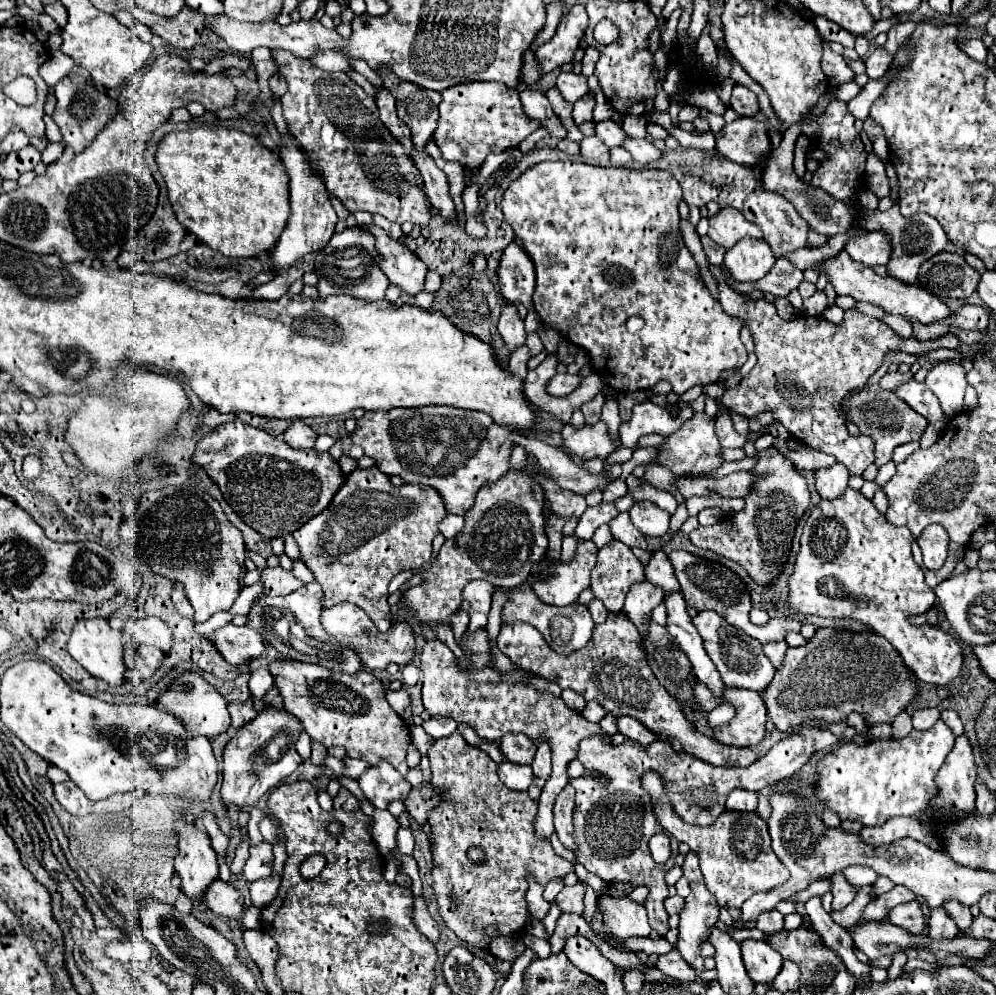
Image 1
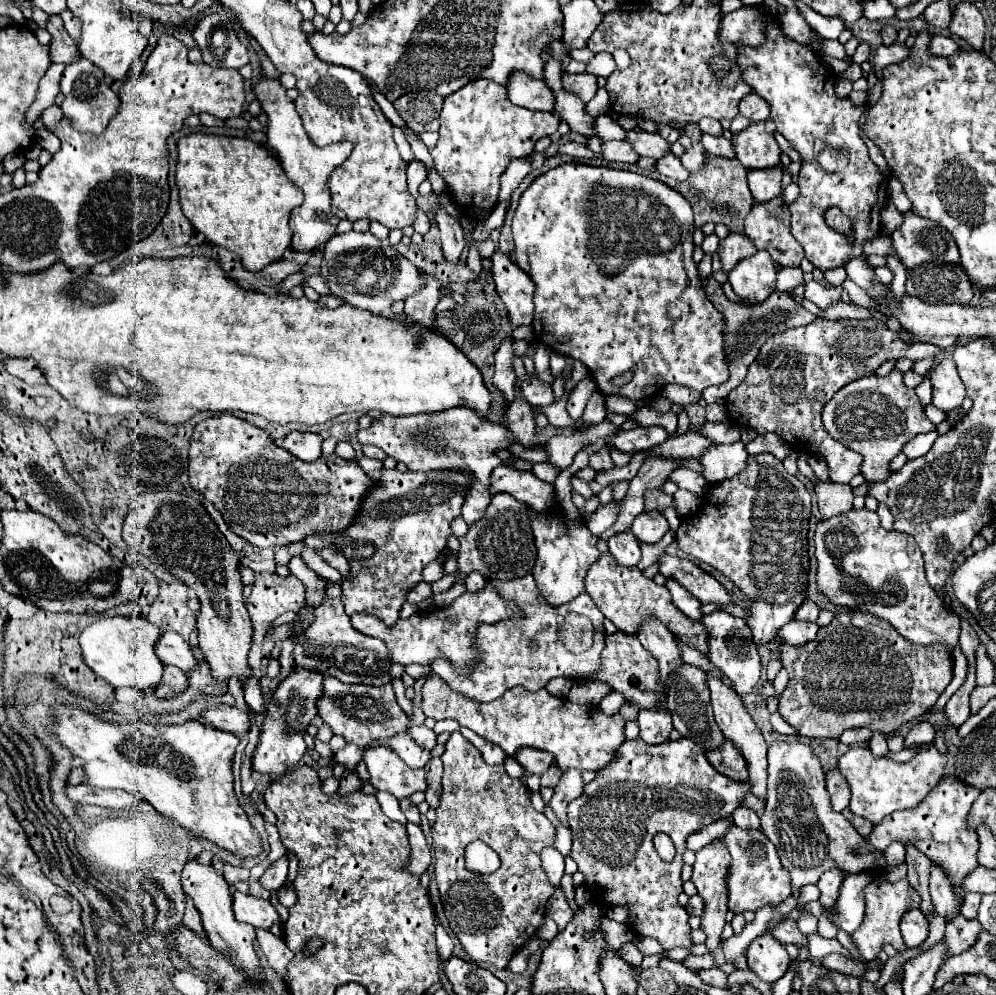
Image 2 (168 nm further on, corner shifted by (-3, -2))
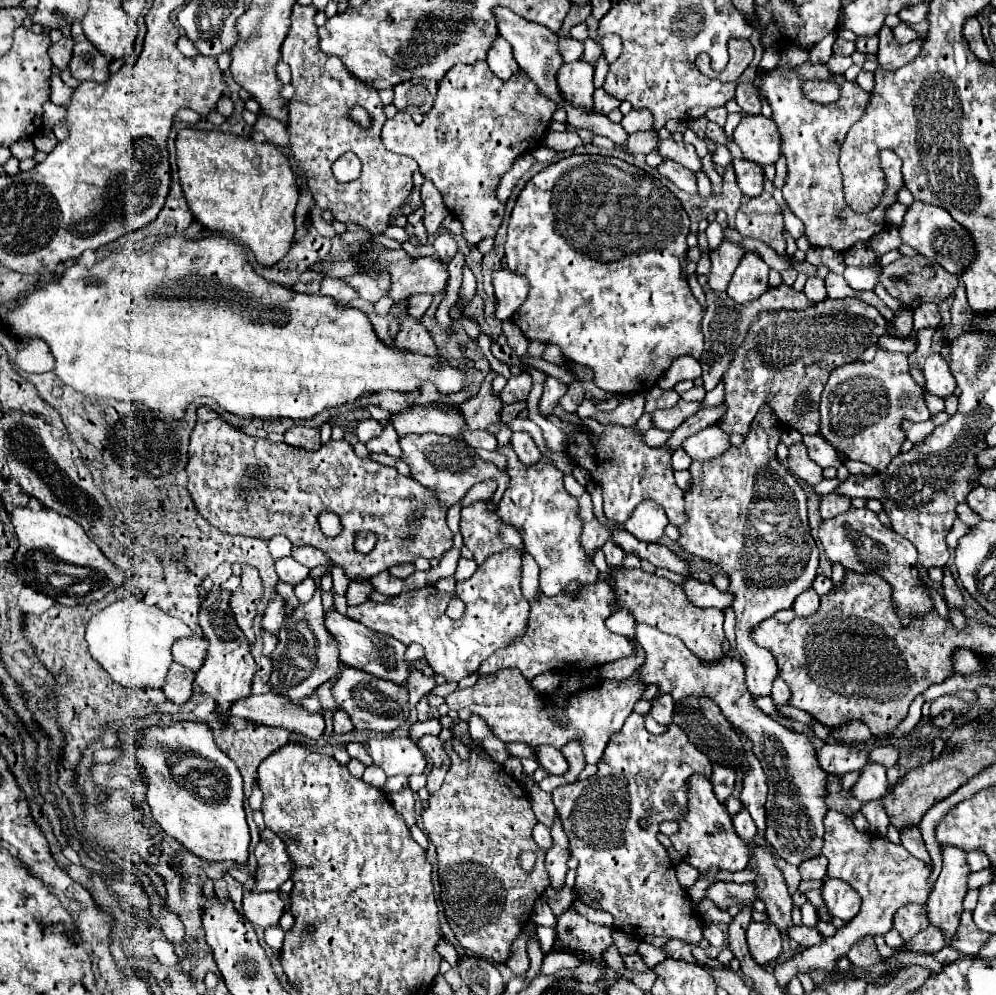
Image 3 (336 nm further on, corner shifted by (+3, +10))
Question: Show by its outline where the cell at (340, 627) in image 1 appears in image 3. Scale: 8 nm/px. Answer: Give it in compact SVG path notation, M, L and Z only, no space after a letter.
M505 550L487 558L477 572L463 582L457 582L457 596L465 604L465 612L459 620L451 620L445 610L451 600L447 592L435 586L423 586L411 592L403 592L383 604L363 602L347 610L347 616L365 624L373 632L381 632L397 638L403 644L417 642L425 648L425 660L429 666L443 674L447 680L459 682L479 668L479 664L489 658L495 650L507 648L519 636L527 632L529 602L519 586L519 566L521 552Z

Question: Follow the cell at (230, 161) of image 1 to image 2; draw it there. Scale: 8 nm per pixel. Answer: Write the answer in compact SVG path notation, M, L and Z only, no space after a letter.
M189 134L177 140L177 188L181 210L197 232L201 232L207 242L221 246L239 254L245 270L257 272L267 264L281 258L281 254L291 244L289 214L293 208L301 206L303 192L289 180L279 160L261 144L249 138L217 136L217 134Z

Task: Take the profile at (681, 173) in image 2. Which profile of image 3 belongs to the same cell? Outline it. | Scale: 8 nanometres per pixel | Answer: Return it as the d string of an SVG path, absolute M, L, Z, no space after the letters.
M665 160L659 166L659 174L665 176L665 178L669 178L679 190L683 190L687 194L699 194L695 174L691 170L687 170L687 168L683 168L681 164L675 164L673 160Z

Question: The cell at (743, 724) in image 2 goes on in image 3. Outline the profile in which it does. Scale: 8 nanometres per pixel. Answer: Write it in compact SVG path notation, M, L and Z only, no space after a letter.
M741 736L741 742L747 750L747 758L751 764L749 774L743 780L743 792L741 792L741 802L743 806L749 810L751 818L757 824L757 834L765 836L765 798L767 798L767 778L765 772L759 764L759 760L755 758L755 754L751 752L751 742L747 740L747 736Z

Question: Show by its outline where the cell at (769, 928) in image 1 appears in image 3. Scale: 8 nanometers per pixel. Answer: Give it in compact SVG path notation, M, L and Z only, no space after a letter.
M793 926L789 928L789 938L797 940L801 946L815 946L819 940L823 940L823 934L817 932L817 928L807 928L807 926Z

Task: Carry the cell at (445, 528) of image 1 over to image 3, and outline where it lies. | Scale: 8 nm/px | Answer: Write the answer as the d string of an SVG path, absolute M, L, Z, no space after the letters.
M487 480L487 482L475 484L475 486L467 492L467 496L461 500L461 504L463 504L463 506L469 506L469 504L479 502L479 500L489 500L495 490L497 490L497 482L495 482L495 480Z

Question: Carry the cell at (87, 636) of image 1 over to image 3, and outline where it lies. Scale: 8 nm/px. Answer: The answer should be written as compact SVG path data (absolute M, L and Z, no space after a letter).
M135 596L113 602L97 612L87 624L87 644L91 656L107 670L113 682L133 688L163 688L165 676L173 662L171 646L175 640L191 638L193 632L183 620L165 614L157 606L147 606Z

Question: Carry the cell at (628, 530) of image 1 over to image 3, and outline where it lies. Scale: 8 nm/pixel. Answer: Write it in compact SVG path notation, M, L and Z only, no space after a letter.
M607 542L607 544L603 546L603 552L605 552L605 558L607 558L609 570L615 570L615 568L619 568L619 566L623 564L625 552L623 552L619 546L615 546L613 542Z

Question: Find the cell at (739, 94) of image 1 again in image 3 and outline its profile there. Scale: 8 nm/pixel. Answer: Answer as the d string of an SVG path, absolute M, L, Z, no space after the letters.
M737 84L735 100L745 114L761 114L759 90L753 84Z

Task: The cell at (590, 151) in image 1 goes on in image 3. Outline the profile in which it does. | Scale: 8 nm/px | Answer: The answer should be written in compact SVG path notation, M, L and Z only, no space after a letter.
M647 130L647 132L635 132L629 136L629 144L627 144L627 152L631 154L649 154L649 152L657 152L659 148L659 136L657 132L653 130Z

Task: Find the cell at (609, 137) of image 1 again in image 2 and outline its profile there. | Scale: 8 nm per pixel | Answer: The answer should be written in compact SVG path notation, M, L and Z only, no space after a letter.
M627 130L625 140L633 144L633 150L639 156L651 156L651 158L661 158L663 154L669 152L669 144L659 136L659 134L649 134L649 132L635 132Z

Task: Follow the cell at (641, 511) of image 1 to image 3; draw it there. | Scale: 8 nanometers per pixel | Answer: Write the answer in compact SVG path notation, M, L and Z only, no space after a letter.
M647 500L635 508L631 518L623 524L627 532L631 532L641 542L657 542L665 534L665 526L669 524L663 508L659 504Z

